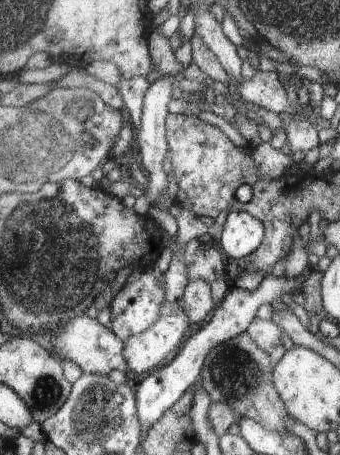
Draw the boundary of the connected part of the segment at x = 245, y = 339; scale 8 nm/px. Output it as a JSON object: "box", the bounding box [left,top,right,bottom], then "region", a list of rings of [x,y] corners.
{"box":[200,332,289,433],"region":[[[243,332],[210,351],[202,369],[200,382],[215,403],[229,404],[237,418],[252,419],[268,430],[289,433],[285,427],[289,416],[276,390],[273,372],[269,352],[255,343],[247,332]]]}

